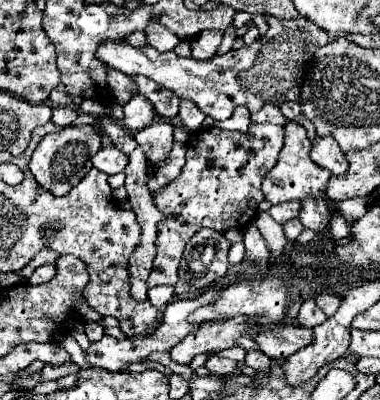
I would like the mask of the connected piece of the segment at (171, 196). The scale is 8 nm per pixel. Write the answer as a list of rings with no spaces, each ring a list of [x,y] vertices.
[[[252,123],[248,133],[238,131],[224,131],[218,127],[212,129],[200,129],[190,135],[186,143],[186,165],[178,179],[174,179],[170,185],[162,187],[158,193],[154,193],[154,203],[158,203],[158,209],[166,215],[162,223],[158,223],[158,239],[156,239],[156,257],[154,267],[148,277],[148,287],[156,285],[176,285],[178,279],[178,265],[182,259],[182,251],[188,243],[188,239],[202,227],[210,229],[222,229],[222,233],[230,227],[244,229],[246,223],[252,223],[258,213],[258,203],[264,199],[260,185],[264,175],[274,167],[274,161],[278,159],[278,153],[284,143],[284,127],[272,125],[272,123]]]

